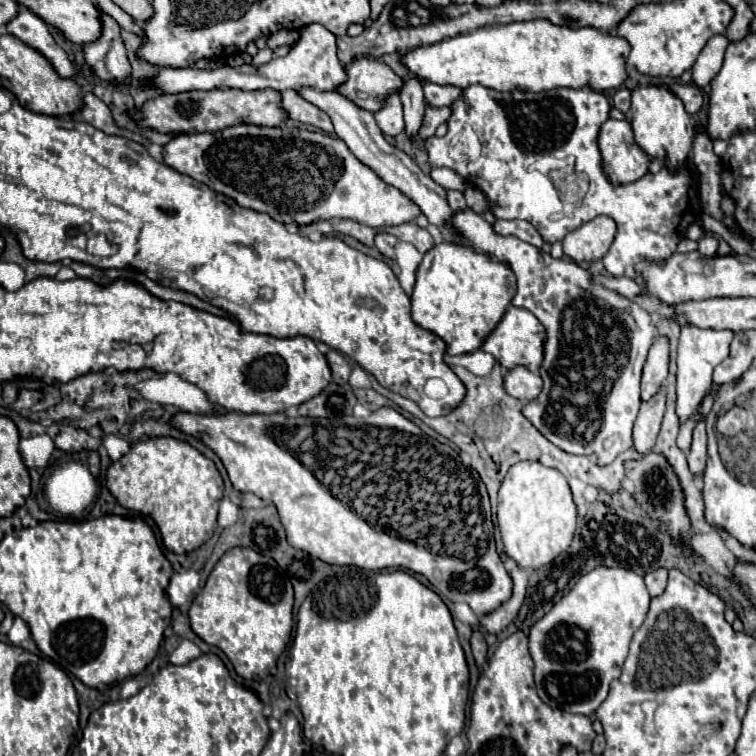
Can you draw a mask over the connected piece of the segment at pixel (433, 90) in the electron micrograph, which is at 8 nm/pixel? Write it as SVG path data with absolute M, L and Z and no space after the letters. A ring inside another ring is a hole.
M426 82L424 84L424 98L426 98L426 104L430 106L452 106L458 98L460 98L460 88L456 86L440 86L440 84L432 84L432 82Z

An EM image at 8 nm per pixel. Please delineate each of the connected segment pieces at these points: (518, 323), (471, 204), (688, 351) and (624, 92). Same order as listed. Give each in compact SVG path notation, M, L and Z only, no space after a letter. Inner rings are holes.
M508 306L502 320L484 340L482 350L492 354L508 370L516 368L516 366L526 366L530 372L538 372L538 368L542 364L542 354L544 354L544 326L536 320L536 316L532 312L528 312L524 308Z
M468 186L468 188L464 190L464 196L466 196L466 204L468 204L468 208L478 210L478 212L484 212L484 210L488 208L488 198L486 198L484 192L480 192L478 188Z
M682 324L682 336L678 344L678 406L676 414L680 422L686 422L700 406L706 390L712 386L714 368L728 356L734 332L712 330L712 328L692 328L692 324Z
M620 88L616 94L614 94L614 106L620 110L620 112L628 112L630 110L630 90L628 88Z

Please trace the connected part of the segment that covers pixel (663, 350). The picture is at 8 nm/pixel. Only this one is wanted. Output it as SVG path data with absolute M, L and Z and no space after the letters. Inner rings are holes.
M658 336L650 346L648 360L642 372L642 400L648 400L656 394L656 390L666 382L668 376L668 354L670 342L666 336Z

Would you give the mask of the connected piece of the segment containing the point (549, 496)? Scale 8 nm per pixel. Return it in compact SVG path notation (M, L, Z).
M542 462L514 464L498 490L498 524L506 554L522 568L540 568L564 552L576 530L576 504L564 474Z

